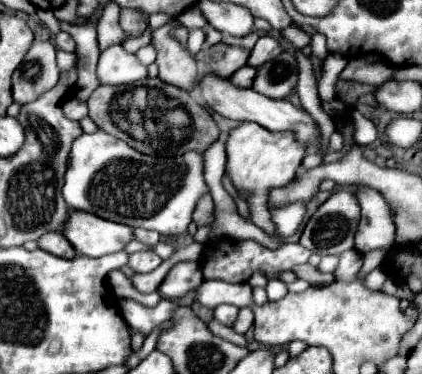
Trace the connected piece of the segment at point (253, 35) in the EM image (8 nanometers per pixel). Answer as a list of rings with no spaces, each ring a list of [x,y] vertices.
[[[253,29],[253,31],[251,31],[249,35],[245,35],[245,37],[231,37],[231,35],[225,35],[225,37],[223,37],[225,43],[229,43],[229,45],[239,45],[239,47],[245,47],[245,49],[253,49],[253,45],[255,45],[257,39],[259,39],[257,29]]]

